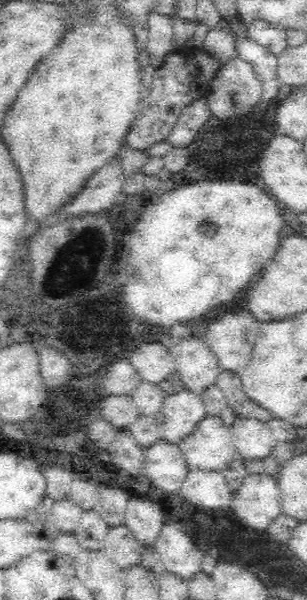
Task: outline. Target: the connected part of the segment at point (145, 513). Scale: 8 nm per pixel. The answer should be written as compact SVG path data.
M132 499L128 503L128 509L126 509L124 525L128 525L128 529L132 531L132 535L140 543L152 545L158 539L160 529L164 525L162 511L154 503L150 503L150 501Z

